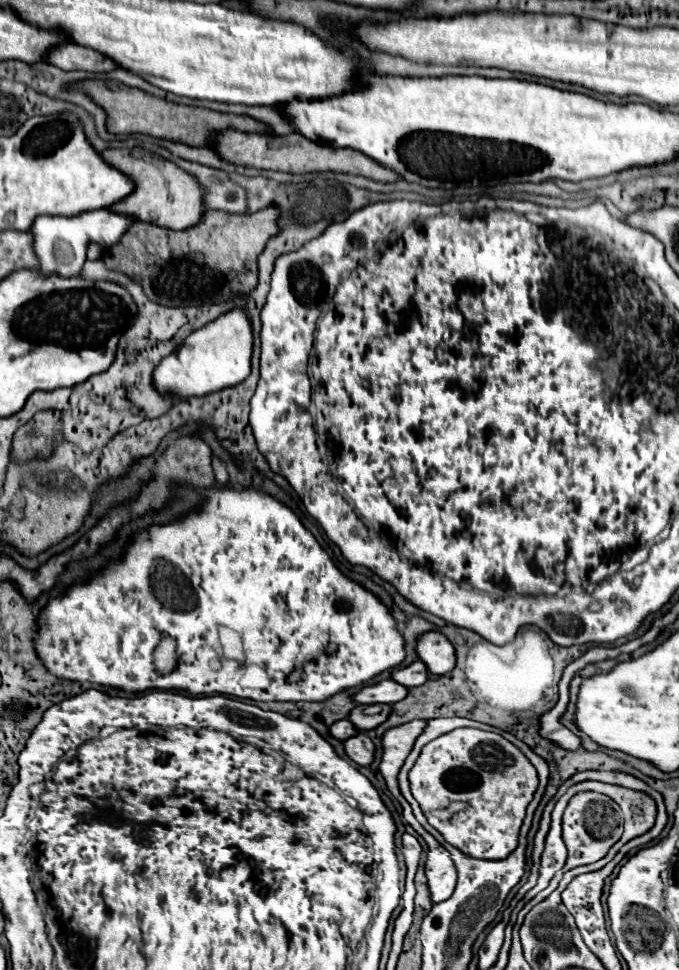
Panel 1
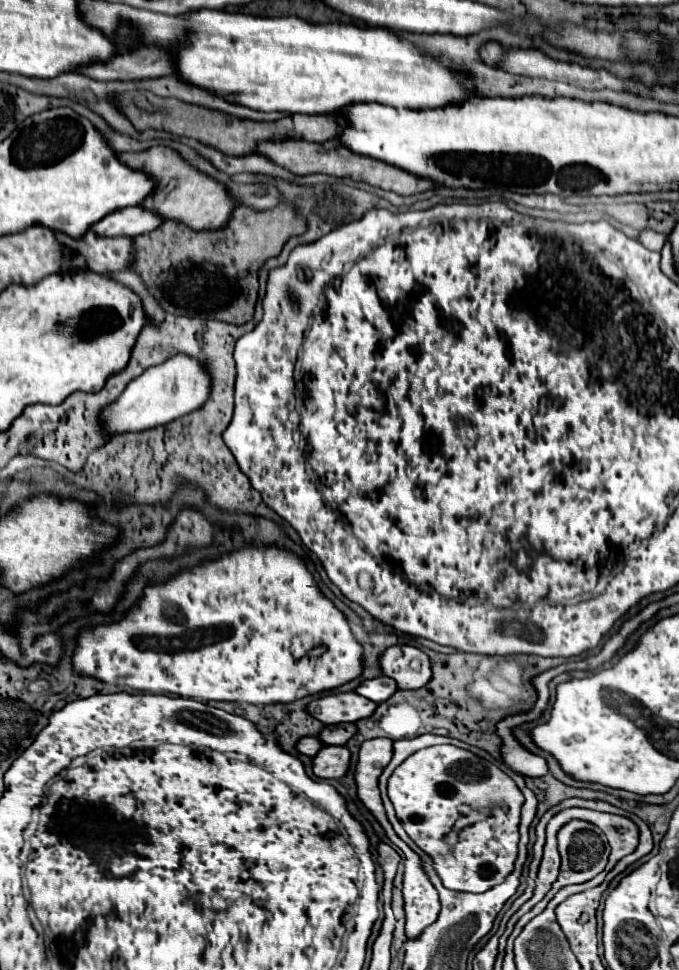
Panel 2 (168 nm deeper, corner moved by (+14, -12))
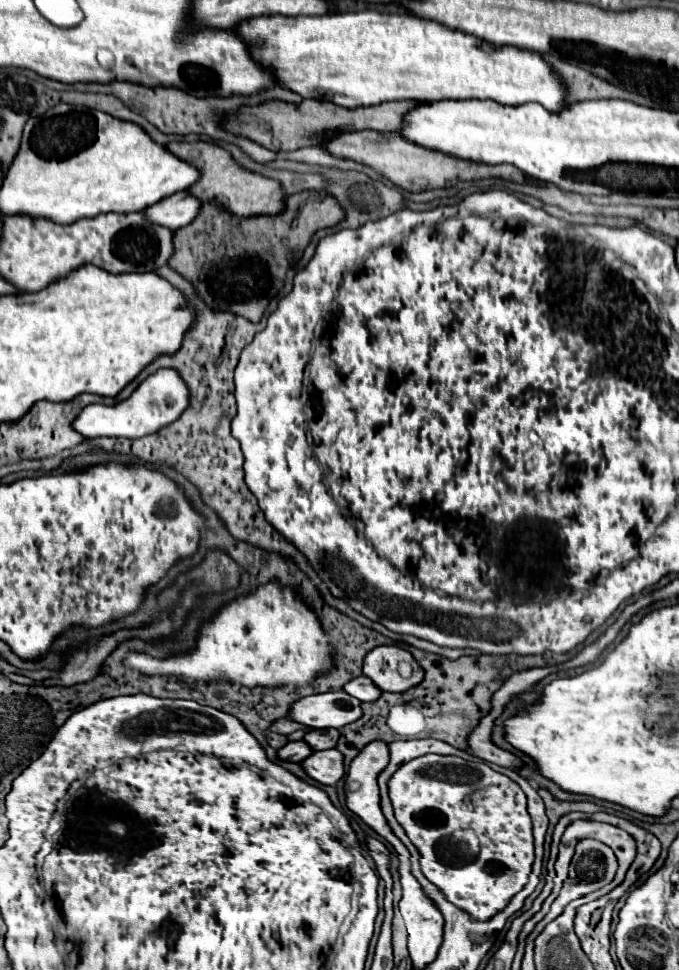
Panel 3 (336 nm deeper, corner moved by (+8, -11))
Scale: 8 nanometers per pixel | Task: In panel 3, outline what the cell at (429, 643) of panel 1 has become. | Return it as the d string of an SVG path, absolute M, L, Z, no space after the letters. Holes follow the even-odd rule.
M376 646L364 658L364 676L368 676L382 692L406 692L424 678L424 670L416 664L410 652L400 646ZM400 662L412 666L412 676L402 678L396 670Z

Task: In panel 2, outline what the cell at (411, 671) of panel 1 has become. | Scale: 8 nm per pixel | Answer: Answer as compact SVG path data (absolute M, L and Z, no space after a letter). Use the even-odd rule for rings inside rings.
M382 675L382 677L378 677L378 679L364 681L364 683L356 689L358 695L362 695L362 697L374 701L374 703L382 703L382 701L390 699L396 691L398 691L398 687L396 687L394 681L390 681L390 677L386 677L386 675Z

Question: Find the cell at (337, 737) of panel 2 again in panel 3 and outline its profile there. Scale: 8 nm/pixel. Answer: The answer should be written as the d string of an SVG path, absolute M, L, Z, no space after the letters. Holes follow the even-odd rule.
M326 728L326 730L310 730L304 736L304 742L312 748L312 750L328 750L334 748L338 742L338 730L334 728Z

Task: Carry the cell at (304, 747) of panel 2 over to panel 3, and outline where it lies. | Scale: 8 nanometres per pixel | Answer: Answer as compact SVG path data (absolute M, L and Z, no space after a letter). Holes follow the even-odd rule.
M304 740L288 742L284 748L278 750L278 758L288 760L288 762L302 762L308 754L312 754L312 748L308 748L308 744Z

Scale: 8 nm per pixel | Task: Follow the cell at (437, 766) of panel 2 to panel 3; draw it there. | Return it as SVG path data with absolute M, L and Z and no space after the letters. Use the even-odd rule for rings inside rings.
M426 754L412 762L406 762L400 770L396 770L388 780L388 790L390 790L390 802L398 824L404 828L406 836L422 856L420 858L422 874L432 884L436 884L440 892L444 892L448 902L468 912L470 920L476 920L476 922L490 920L492 916L496 916L496 912L502 912L508 900L512 900L512 896L528 884L528 876L532 872L532 862L534 862L532 822L526 810L524 792L508 776L494 772L482 760L466 762L456 756ZM458 830L472 830L478 836L480 840L478 854L470 858L460 854L456 854L454 858L448 858L448 834L454 834Z

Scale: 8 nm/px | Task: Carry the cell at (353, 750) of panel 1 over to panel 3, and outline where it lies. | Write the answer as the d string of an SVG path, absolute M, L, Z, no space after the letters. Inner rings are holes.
M336 748L320 750L320 752L312 752L308 758L304 758L302 768L318 784L334 786L344 776L342 760L344 758Z

